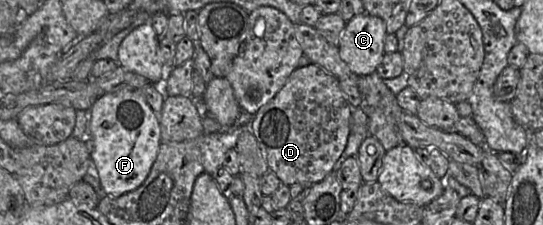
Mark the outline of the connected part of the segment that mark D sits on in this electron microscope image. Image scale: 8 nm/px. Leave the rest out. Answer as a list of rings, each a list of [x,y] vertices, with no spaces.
[[[309,64],[303,67],[297,67],[289,76],[283,87],[277,92],[277,94],[264,106],[262,106],[252,118],[250,125],[250,131],[256,138],[260,149],[266,159],[269,171],[273,172],[281,183],[290,186],[292,184],[300,184],[303,186],[312,186],[313,184],[324,179],[329,173],[331,173],[336,161],[344,151],[348,135],[351,130],[351,113],[352,106],[346,100],[344,94],[340,90],[339,80],[327,72],[324,68],[316,64]]]

